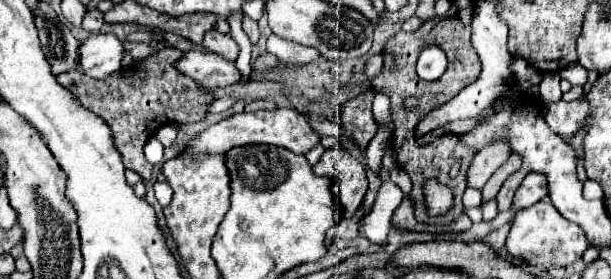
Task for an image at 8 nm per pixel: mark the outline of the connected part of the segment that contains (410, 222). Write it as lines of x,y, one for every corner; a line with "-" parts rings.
404,196
402,204
396,208
392,220
394,220
394,226
404,228
404,230
432,230
432,232
434,232
434,226
428,226
428,224
416,220
414,202
412,202
410,196

